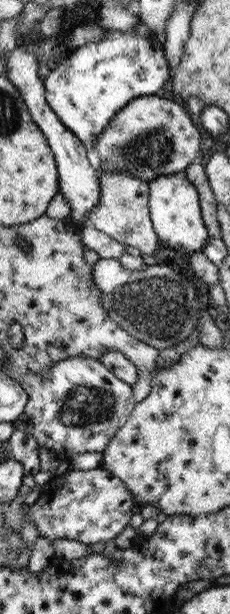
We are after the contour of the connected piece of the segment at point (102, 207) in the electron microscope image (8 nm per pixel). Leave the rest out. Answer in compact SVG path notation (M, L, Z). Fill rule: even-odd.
M126 171L100 173L100 202L89 213L88 223L91 226L124 246L132 246L151 255L162 244L151 221L149 184L140 178L134 178Z

